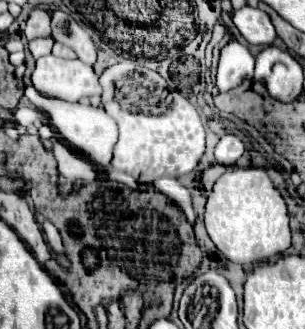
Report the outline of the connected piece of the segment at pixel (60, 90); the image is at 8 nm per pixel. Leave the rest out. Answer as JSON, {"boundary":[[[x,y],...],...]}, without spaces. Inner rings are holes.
{"boundary":[[[54,55],[36,59],[36,67],[32,71],[32,85],[44,97],[72,103],[80,101],[82,97],[100,95],[98,77],[90,65],[78,59],[58,59]]]}

